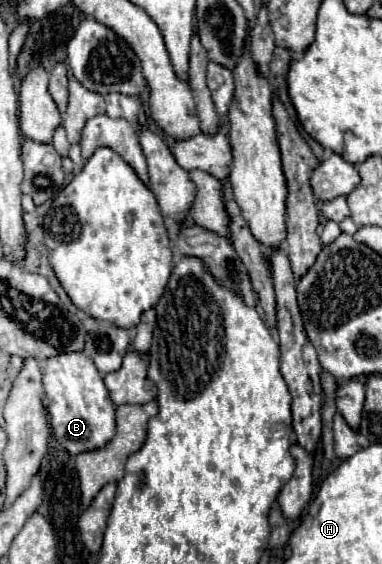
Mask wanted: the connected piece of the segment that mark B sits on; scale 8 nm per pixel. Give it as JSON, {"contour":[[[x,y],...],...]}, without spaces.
{"contour":[[[68,352],[48,358],[42,384],[54,436],[70,454],[104,448],[114,438],[116,406],[108,398],[108,388],[104,386],[102,374],[84,352]]]}

